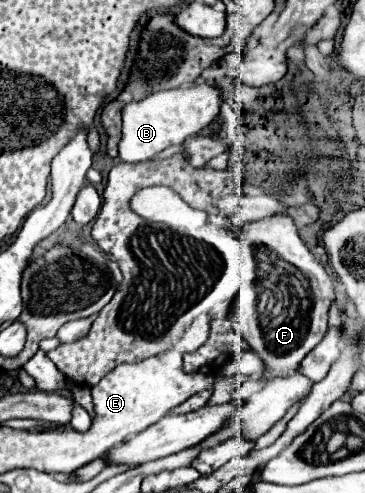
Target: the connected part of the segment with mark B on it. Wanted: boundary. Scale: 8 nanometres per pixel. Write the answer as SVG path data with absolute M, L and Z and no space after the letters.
M212 84L180 86L174 90L160 90L146 96L140 102L130 102L122 110L122 132L120 132L120 160L122 162L146 162L158 152L180 144L192 134L200 134L208 128L220 112L222 92Z

